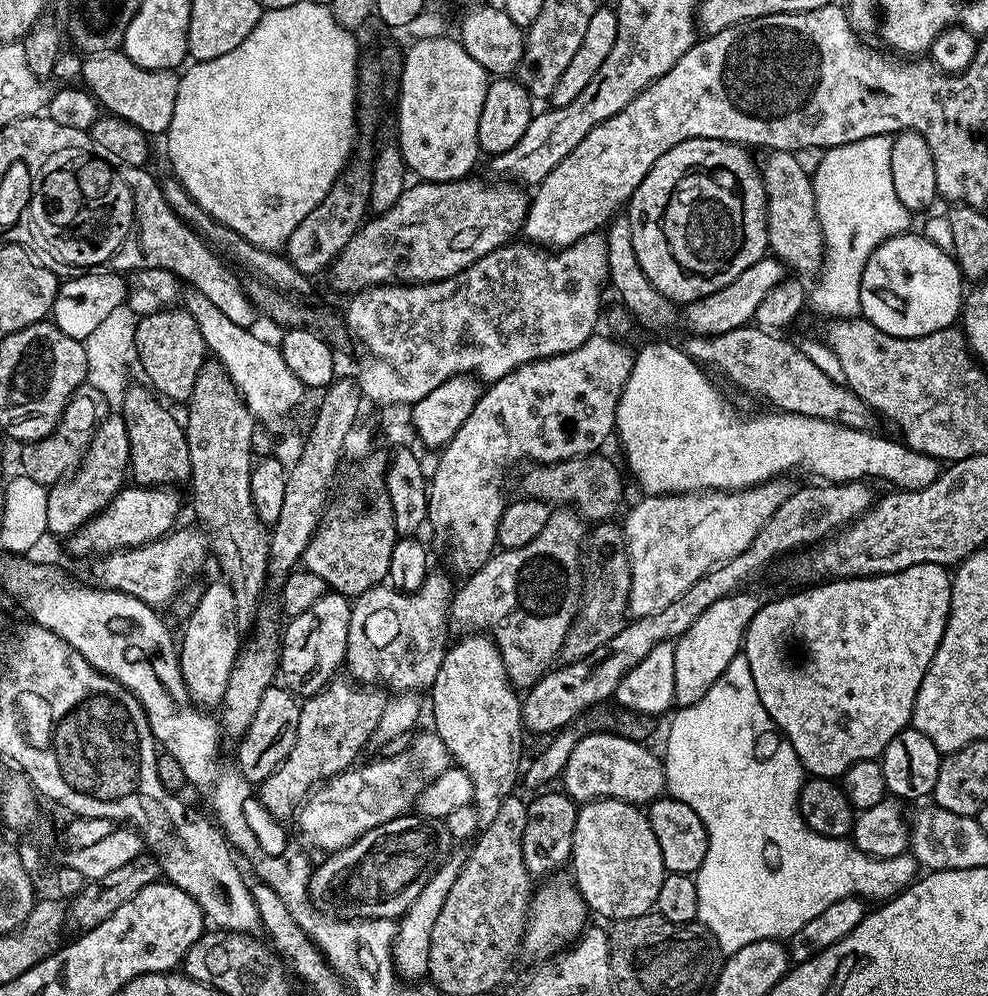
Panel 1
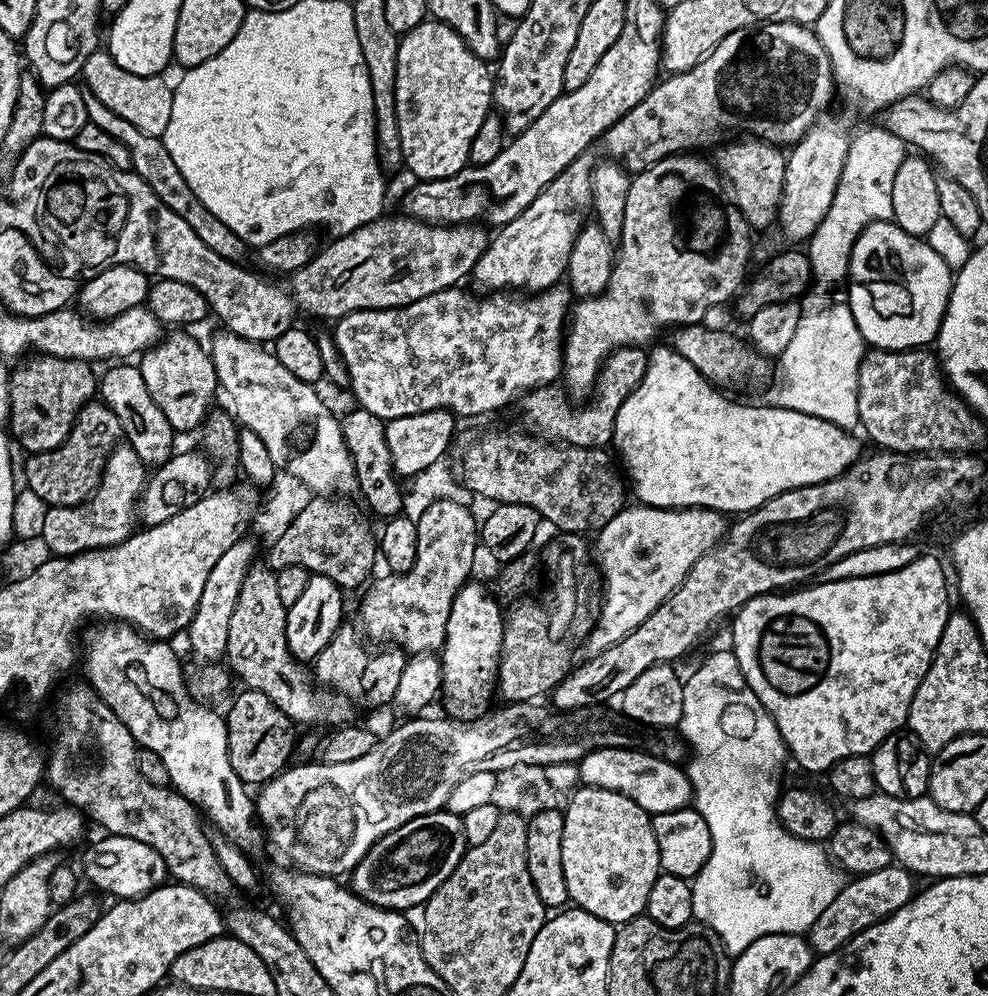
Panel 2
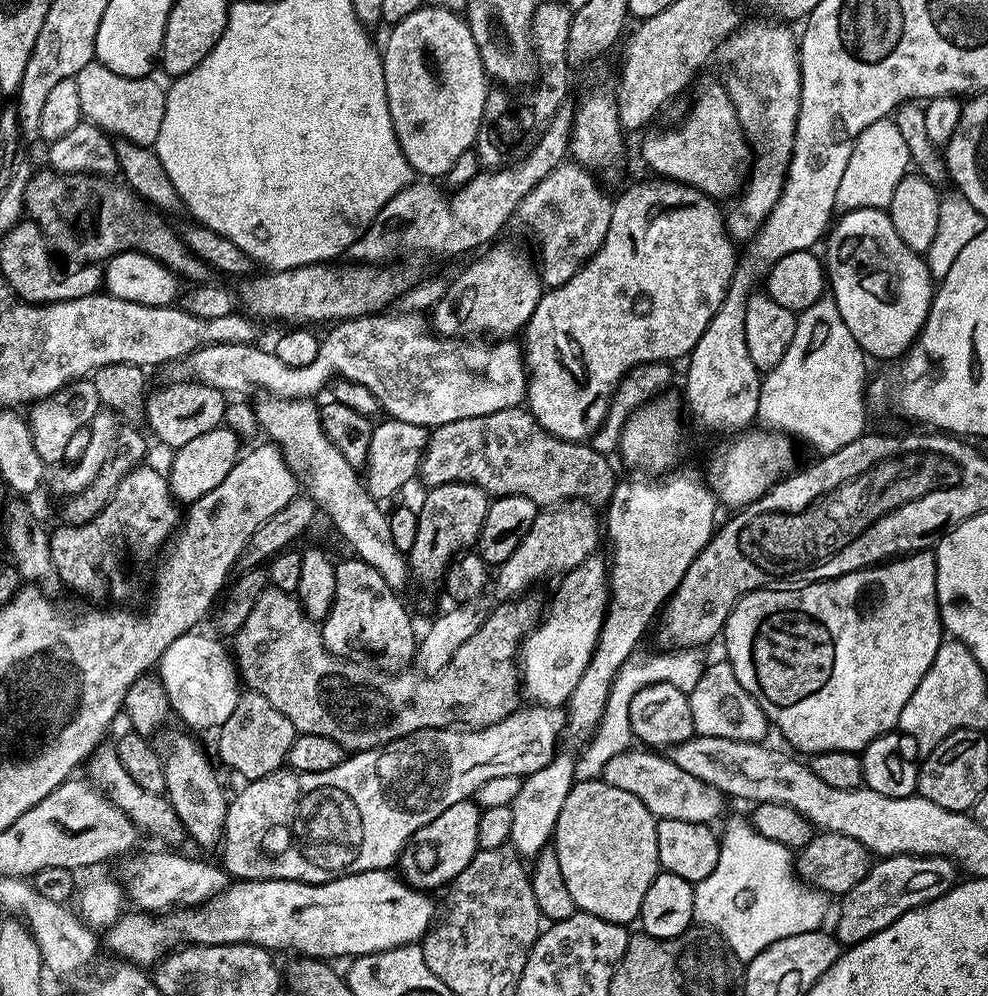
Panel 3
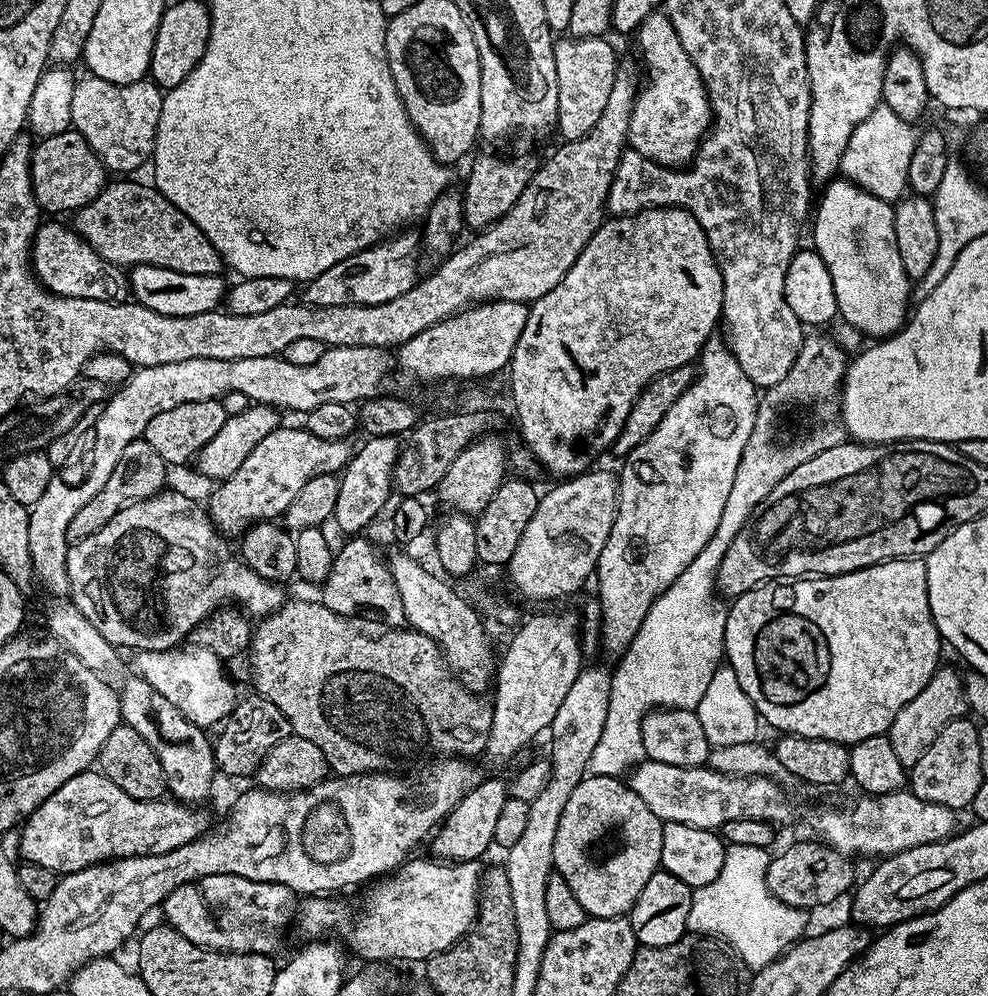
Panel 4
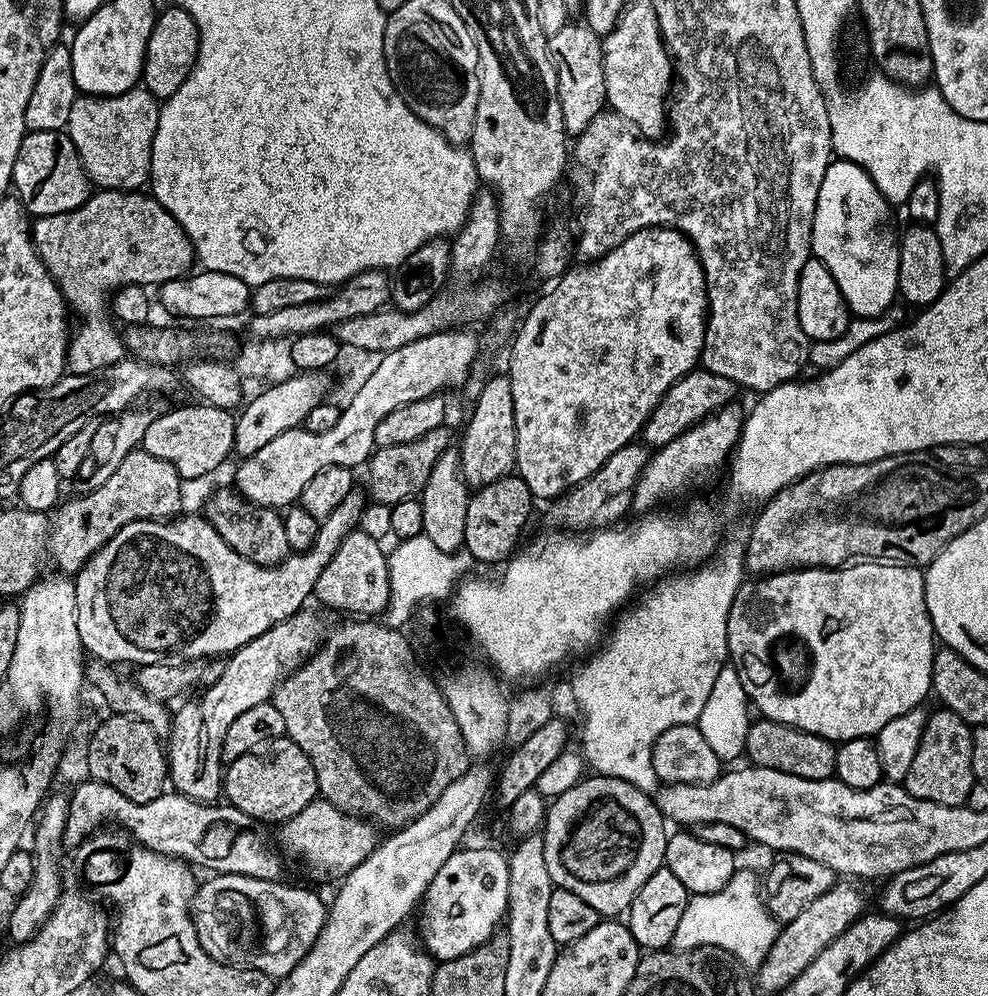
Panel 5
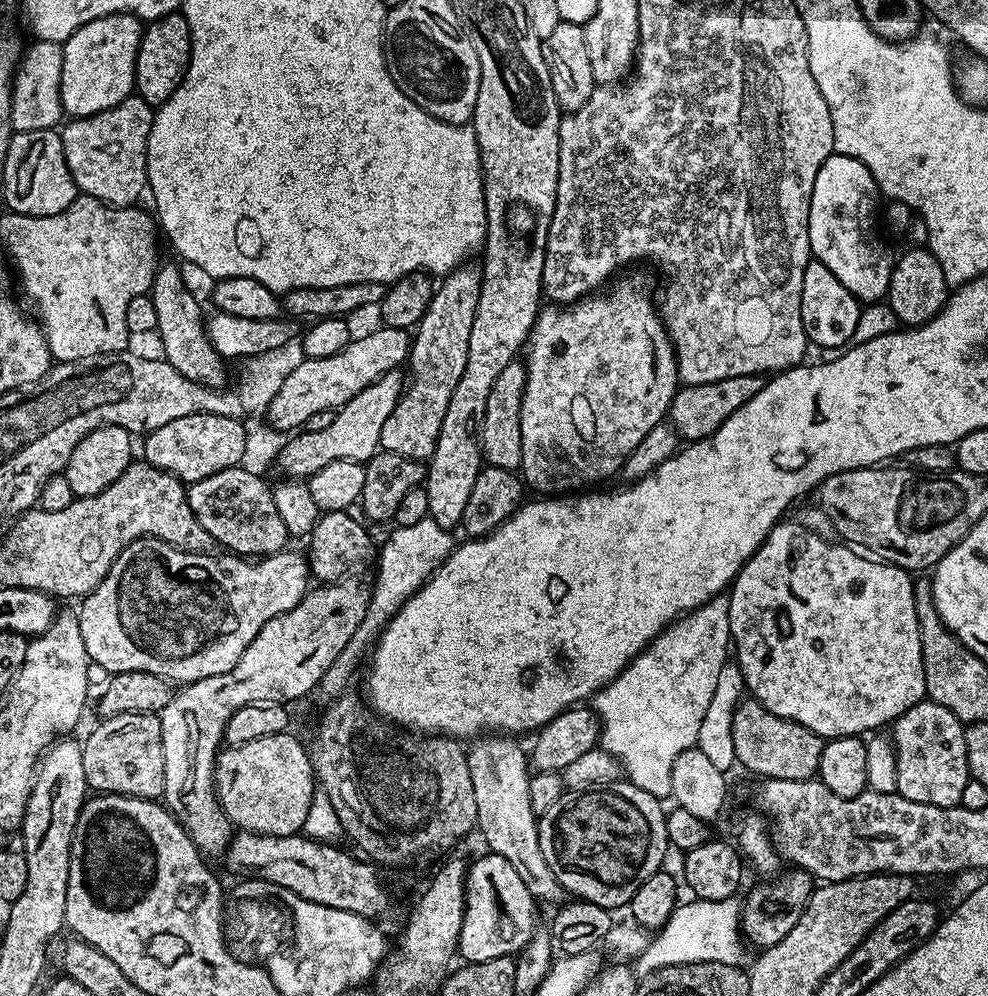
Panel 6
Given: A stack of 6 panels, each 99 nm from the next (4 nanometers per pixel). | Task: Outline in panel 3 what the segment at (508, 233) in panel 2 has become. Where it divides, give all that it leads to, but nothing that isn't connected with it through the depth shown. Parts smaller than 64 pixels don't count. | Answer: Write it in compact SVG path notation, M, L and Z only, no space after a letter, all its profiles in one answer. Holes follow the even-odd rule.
M492 246L487 249L483 253L485 254L481 260L476 261L474 264L470 265L468 269L465 270L464 273L461 274L460 277L457 278L453 284L449 283L447 287L444 289L444 296L442 299L437 302L434 311L430 316L430 324L433 329L441 337L444 338L512 338L515 334L523 333L524 329L528 327L528 323L530 322L530 318L534 314L534 310L538 306L538 302L540 301L540 297L542 295L542 281L540 279L540 274L535 263L528 264L528 260L523 256L520 252L515 252L512 248L496 248L497 246Z

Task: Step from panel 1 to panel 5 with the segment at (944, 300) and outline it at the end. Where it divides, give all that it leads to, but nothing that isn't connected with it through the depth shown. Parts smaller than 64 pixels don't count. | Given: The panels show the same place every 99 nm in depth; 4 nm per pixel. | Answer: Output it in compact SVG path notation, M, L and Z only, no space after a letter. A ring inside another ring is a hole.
M839 158L828 165L818 190L812 256L830 270L853 317L880 316L898 296L900 246L888 208L889 201L862 166Z

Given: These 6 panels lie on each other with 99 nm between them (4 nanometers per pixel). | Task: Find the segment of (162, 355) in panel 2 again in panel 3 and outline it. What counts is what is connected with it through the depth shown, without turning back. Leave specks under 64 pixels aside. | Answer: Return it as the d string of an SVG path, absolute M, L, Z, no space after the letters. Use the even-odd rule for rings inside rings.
M178 380L168 382L165 388L158 389L151 396L152 393L142 408L143 415L148 415L147 431L152 431L169 450L186 446L186 442L224 424L226 396L214 390L214 386L199 384L197 380Z

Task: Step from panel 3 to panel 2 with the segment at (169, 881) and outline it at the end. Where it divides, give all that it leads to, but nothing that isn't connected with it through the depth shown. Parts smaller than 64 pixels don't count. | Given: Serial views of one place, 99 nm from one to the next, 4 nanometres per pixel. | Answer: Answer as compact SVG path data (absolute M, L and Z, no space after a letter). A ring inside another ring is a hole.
M104 834L101 837L93 848L88 848L84 852L82 876L87 883L89 880L94 887L109 892L112 898L130 900L153 892L169 879L168 868L162 862L158 850L146 846L146 842L138 842L138 838L111 834Z

